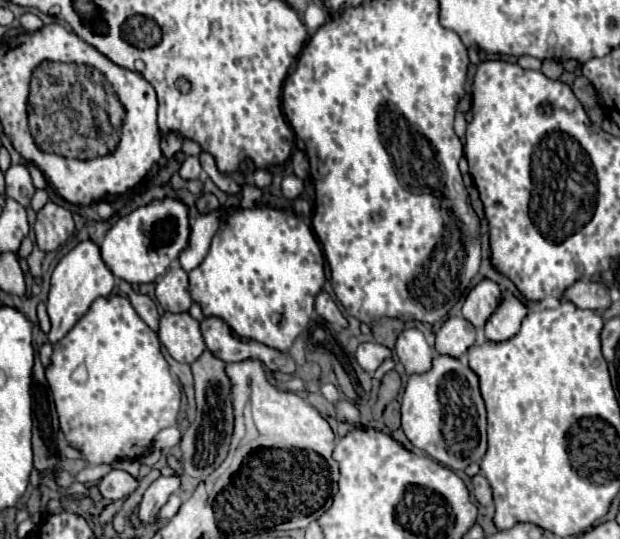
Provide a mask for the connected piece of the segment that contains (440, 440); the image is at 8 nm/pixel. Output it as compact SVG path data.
M435 354L433 368L429 372L409 376L401 400L401 428L413 446L427 452L433 460L451 470L465 470L469 464L481 462L487 452L487 418L483 398L479 394L479 380L465 360Z

